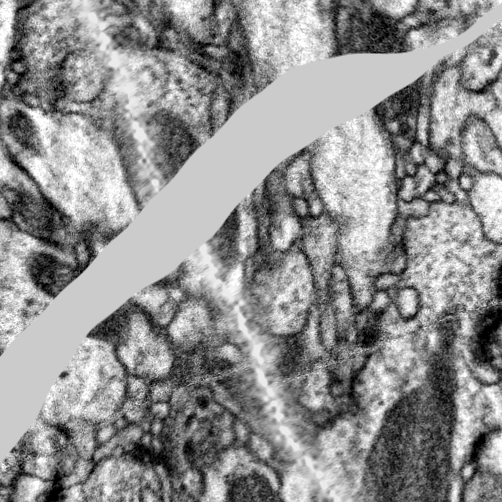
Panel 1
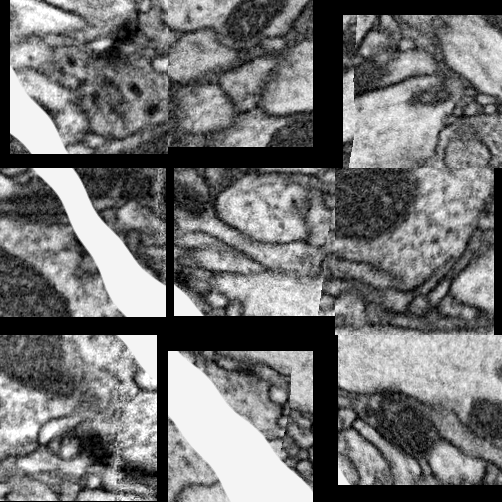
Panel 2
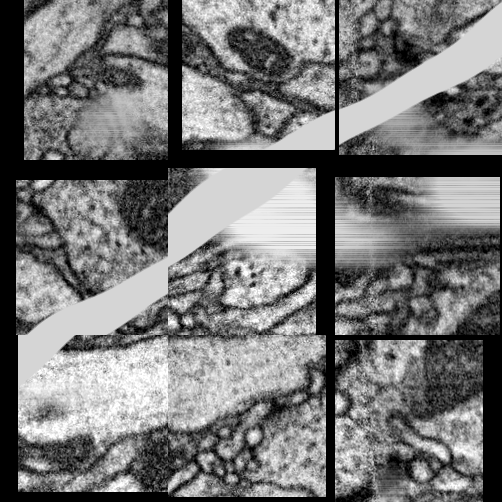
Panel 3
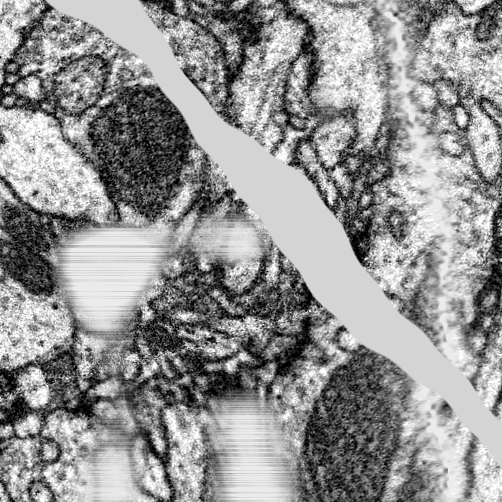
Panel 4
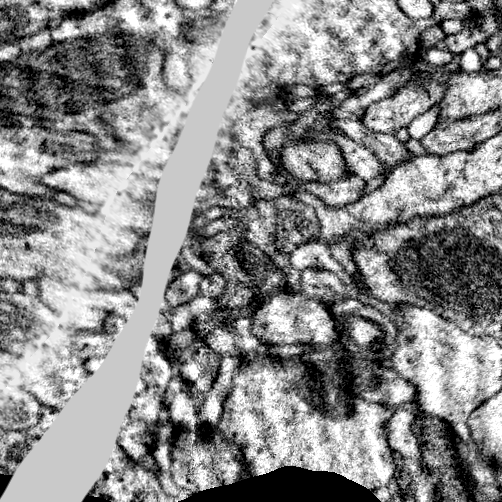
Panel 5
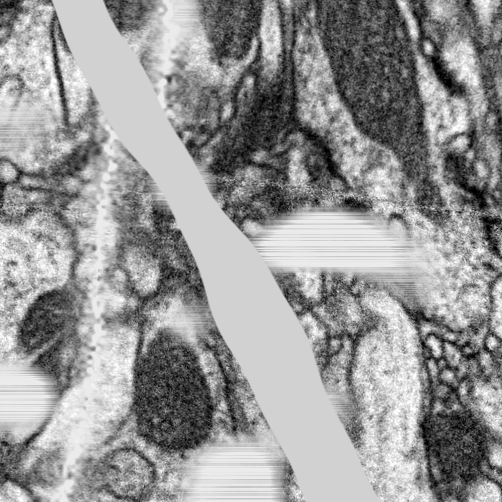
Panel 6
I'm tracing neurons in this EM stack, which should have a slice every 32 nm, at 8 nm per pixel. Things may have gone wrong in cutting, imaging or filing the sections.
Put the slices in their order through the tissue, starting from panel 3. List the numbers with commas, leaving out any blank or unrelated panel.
3, 2, 1, 6, 4, 5

